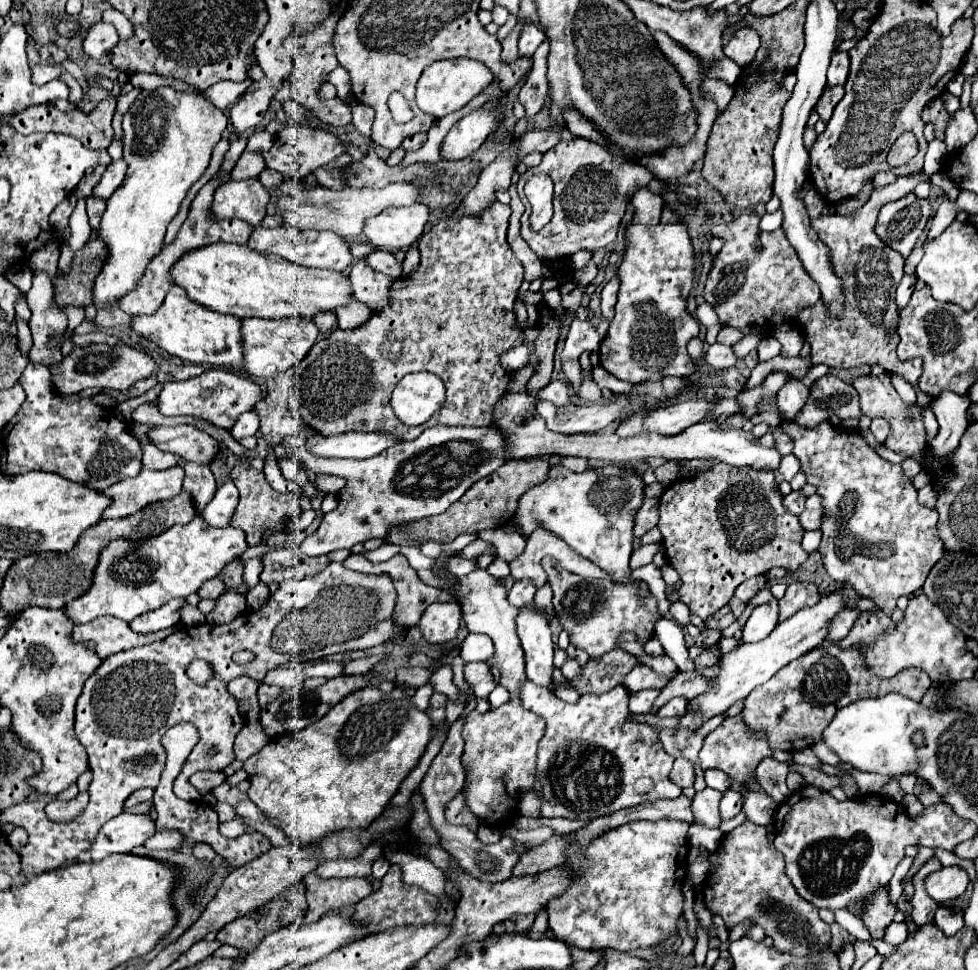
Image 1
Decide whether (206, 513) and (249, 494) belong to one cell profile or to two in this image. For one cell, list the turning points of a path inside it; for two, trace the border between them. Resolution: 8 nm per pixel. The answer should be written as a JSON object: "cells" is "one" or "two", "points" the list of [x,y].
{"cells":"two","points":[[229,526],[230,519],[232,519],[232,515],[234,515],[234,511],[239,503],[238,488],[230,480]]}

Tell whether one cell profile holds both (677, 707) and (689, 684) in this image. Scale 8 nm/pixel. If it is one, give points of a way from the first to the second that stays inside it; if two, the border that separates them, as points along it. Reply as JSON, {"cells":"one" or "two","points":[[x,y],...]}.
{"cells":"two","points":[[657,714],[657,712],[675,696],[682,696],[690,701]]}

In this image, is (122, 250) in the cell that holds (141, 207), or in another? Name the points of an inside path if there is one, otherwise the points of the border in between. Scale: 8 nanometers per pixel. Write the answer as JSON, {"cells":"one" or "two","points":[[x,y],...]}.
{"cells":"one","points":[[139,230]]}

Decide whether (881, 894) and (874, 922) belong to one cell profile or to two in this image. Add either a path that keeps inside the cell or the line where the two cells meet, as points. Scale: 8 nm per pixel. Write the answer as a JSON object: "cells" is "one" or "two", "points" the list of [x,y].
{"cells":"one","points":[[880,908]]}

